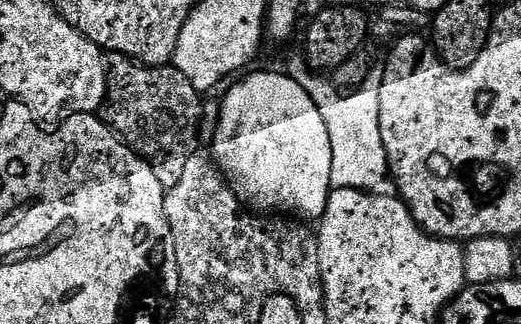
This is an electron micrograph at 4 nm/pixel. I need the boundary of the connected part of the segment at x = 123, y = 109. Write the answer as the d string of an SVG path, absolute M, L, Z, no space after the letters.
M113 54L108 59L103 101L104 121L116 137L149 165L161 186L174 186L183 172L183 164L187 164L195 152L187 146L191 144L189 140L199 140L191 138L191 130L199 130L202 125L201 98L197 89L172 65L142 64L123 54Z

